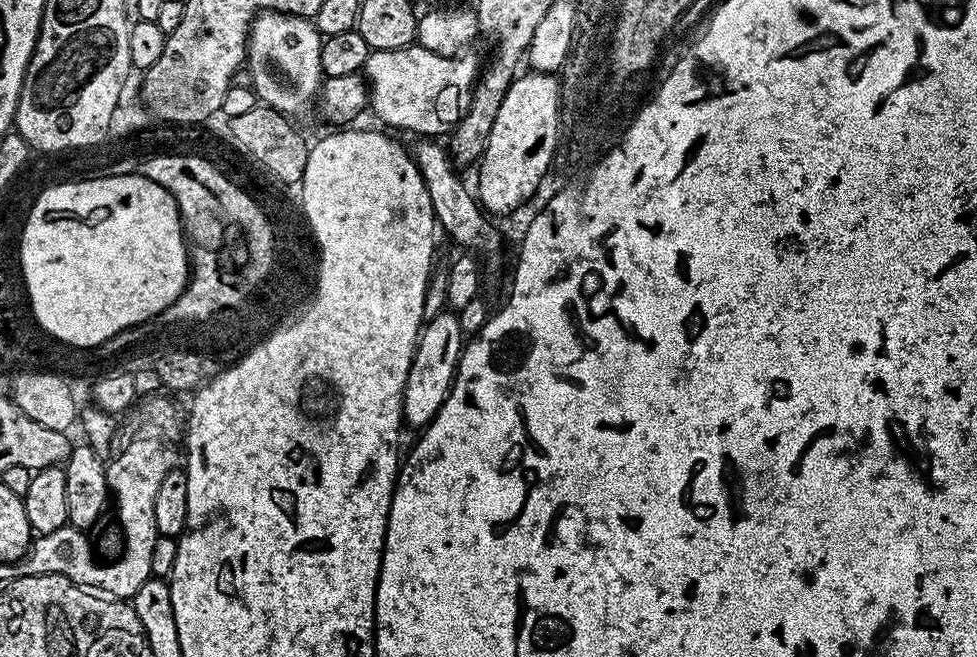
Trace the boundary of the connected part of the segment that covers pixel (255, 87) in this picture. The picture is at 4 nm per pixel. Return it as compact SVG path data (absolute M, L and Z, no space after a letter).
M271 10L259 13L248 29L248 55L246 68L253 75L251 89L267 107L283 112L289 118L296 118L299 112L313 107L314 101L319 97L322 81L325 79L320 61L320 46L322 36L317 32L315 23L302 16L287 16L285 12Z

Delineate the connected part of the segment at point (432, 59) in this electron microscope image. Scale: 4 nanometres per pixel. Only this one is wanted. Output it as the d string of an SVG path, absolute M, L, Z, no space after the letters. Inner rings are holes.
M416 42L398 50L369 51L362 75L368 85L370 112L392 128L422 132L426 138L447 137L468 113L482 68L468 55L434 54L434 50L426 50Z

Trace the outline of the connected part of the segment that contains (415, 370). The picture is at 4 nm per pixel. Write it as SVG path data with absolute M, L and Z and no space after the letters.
M445 310L431 317L421 327L414 358L410 362L410 374L406 378L402 394L402 414L407 427L423 429L431 424L436 412L442 410L452 384L456 381L456 369L460 367L460 354L464 351L465 343L466 335L455 311Z

